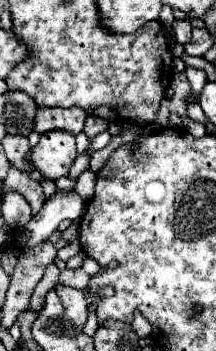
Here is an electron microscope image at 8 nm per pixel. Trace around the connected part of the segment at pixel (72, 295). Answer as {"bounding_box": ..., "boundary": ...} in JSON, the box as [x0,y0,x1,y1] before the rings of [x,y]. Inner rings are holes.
{"bounding_box":[57,285,87,329],"boundary":[[[59,285],[57,289],[57,295],[65,307],[65,321],[69,321],[73,327],[81,329],[87,321],[87,299],[85,295],[79,291],[79,289],[71,289],[71,287],[63,287]]]}

